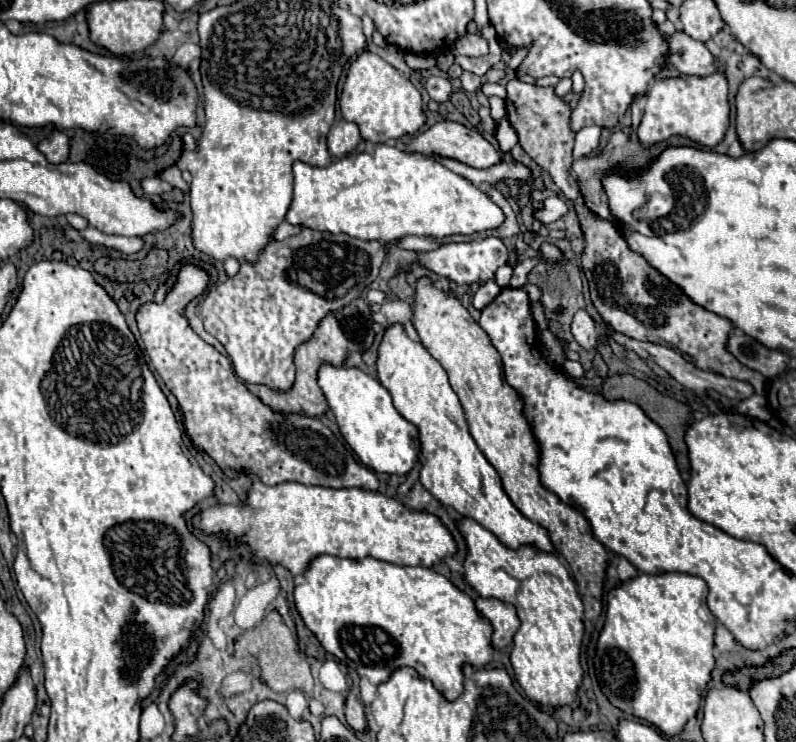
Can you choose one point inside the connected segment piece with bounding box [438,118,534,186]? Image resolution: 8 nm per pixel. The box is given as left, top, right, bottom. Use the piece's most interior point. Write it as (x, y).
(507, 169)

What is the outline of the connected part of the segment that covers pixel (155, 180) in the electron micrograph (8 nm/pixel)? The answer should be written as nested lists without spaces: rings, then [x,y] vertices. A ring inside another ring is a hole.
[[[152,176],[152,178],[144,178],[142,180],[142,188],[148,196],[154,196],[154,194],[164,194],[164,192],[170,192],[172,186],[168,182],[164,182],[162,178],[158,176]]]

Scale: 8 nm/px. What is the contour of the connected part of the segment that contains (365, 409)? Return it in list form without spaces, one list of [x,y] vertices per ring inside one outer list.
[[[322,364],[318,370],[318,386],[326,396],[340,434],[364,466],[388,474],[408,474],[412,470],[420,452],[416,426],[396,412],[388,390],[376,378],[360,368]]]

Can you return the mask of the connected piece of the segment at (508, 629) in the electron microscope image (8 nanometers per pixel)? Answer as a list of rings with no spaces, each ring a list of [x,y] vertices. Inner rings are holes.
[[[476,598],[476,610],[482,618],[492,624],[492,648],[502,650],[512,644],[512,636],[518,630],[518,616],[510,604],[500,600],[486,600]]]

